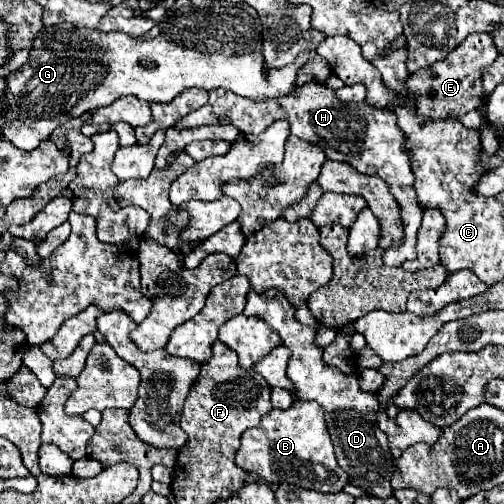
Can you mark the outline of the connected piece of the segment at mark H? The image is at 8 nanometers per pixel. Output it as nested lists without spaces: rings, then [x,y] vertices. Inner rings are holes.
[[[308,82],[296,88],[296,92],[292,92],[290,96],[282,96],[278,100],[266,100],[266,102],[254,102],[254,100],[240,98],[224,90],[212,90],[210,100],[202,108],[190,112],[190,116],[184,116],[184,120],[180,120],[176,128],[192,128],[192,126],[202,126],[202,124],[232,124],[242,134],[260,134],[276,120],[288,120],[290,134],[322,148],[328,160],[348,162],[358,172],[372,174],[388,182],[390,192],[400,206],[406,238],[404,238],[404,244],[396,252],[384,254],[384,264],[402,266],[406,260],[414,260],[416,258],[416,232],[422,222],[422,208],[420,204],[416,204],[412,160],[410,160],[410,152],[404,150],[406,136],[396,124],[396,114],[392,110],[384,112],[372,106],[368,108],[368,104],[364,102],[340,102],[334,90],[318,82]]]

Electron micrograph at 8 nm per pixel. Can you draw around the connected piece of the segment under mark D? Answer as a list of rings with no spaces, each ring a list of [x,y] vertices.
[[[272,288],[262,294],[250,290],[248,302],[244,308],[244,316],[260,316],[264,322],[276,330],[286,348],[290,348],[292,356],[288,360],[288,380],[294,384],[294,396],[298,400],[314,400],[324,408],[324,418],[332,436],[332,444],[336,450],[336,460],[340,468],[348,472],[350,482],[362,488],[368,496],[388,498],[392,496],[390,476],[392,476],[392,454],[388,452],[388,442],[384,432],[376,424],[376,394],[362,392],[358,380],[354,376],[344,376],[338,368],[332,368],[322,360],[322,350],[314,346],[314,336],[318,326],[310,328],[298,324],[294,318],[294,308],[288,304],[286,296],[280,290]]]

